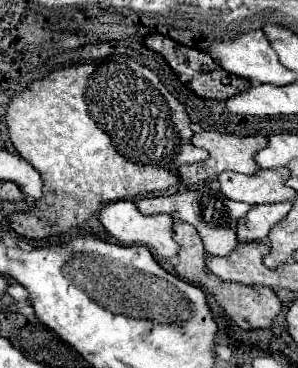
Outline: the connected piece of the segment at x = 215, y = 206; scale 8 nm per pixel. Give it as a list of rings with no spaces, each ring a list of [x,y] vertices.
[[[202,185],[202,187],[192,187],[186,191],[180,191],[176,195],[170,197],[144,197],[138,199],[136,207],[140,209],[140,213],[144,215],[158,215],[158,213],[166,213],[172,219],[190,223],[192,227],[196,227],[198,235],[202,237],[204,249],[210,255],[218,255],[218,257],[226,257],[228,253],[232,253],[238,247],[238,237],[236,237],[236,225],[240,219],[246,217],[246,213],[252,209],[252,205],[248,203],[238,203],[238,201],[230,201],[226,199],[220,191]]]

